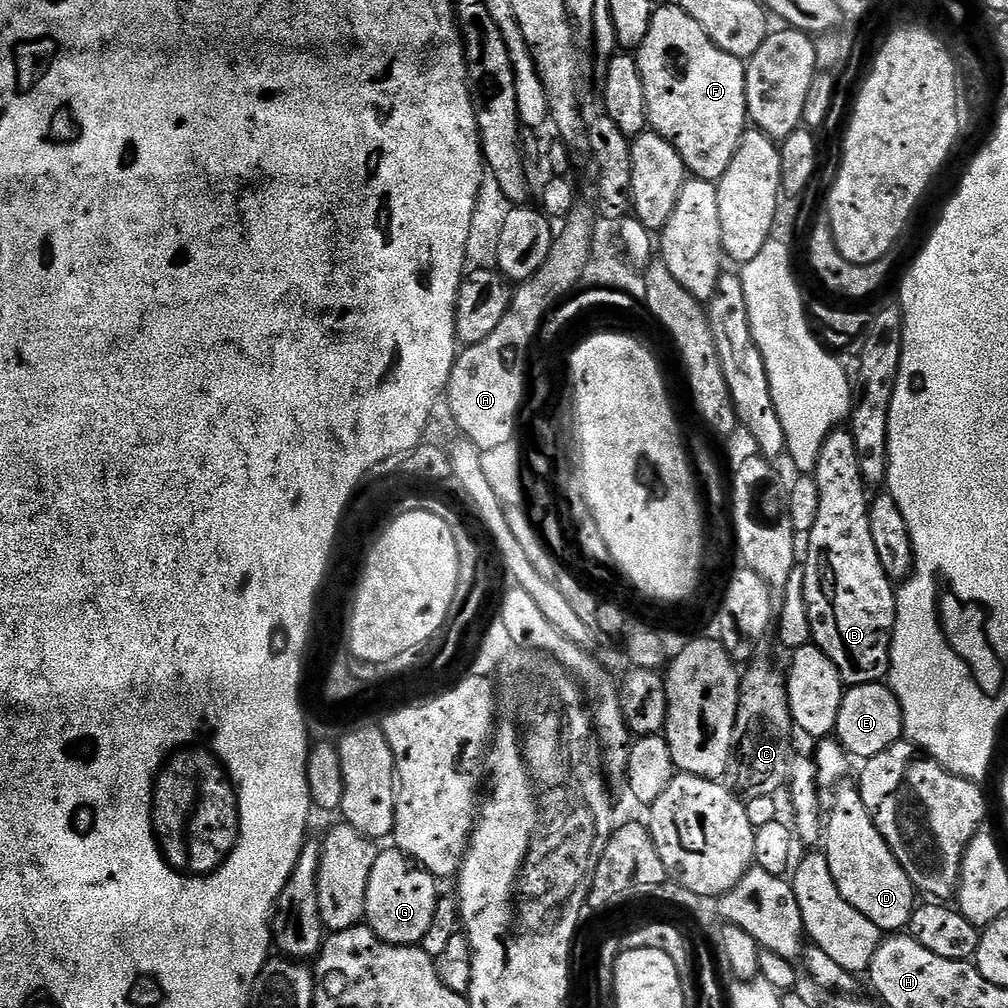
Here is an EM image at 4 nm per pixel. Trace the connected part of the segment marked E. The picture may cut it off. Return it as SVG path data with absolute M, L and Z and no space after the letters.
M887 683L854 684L847 689L840 707L835 735L851 757L861 756L867 762L901 743L905 735L905 712L900 697Z

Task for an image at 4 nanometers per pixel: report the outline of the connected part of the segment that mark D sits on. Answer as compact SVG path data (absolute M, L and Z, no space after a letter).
M859 787L843 788L836 796L832 817L826 820L826 855L830 870L846 902L874 922L882 933L899 933L912 923L912 913L918 907L918 889L878 830L871 810L860 796Z

